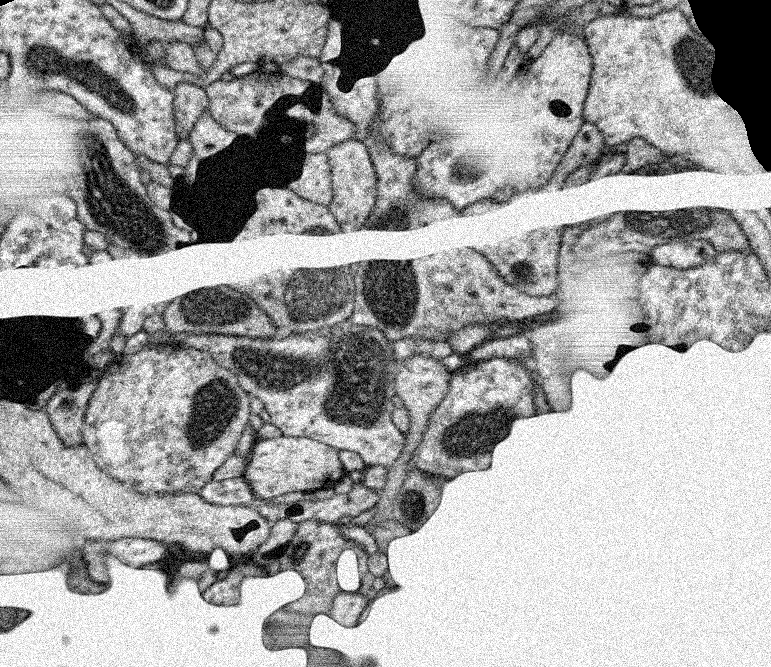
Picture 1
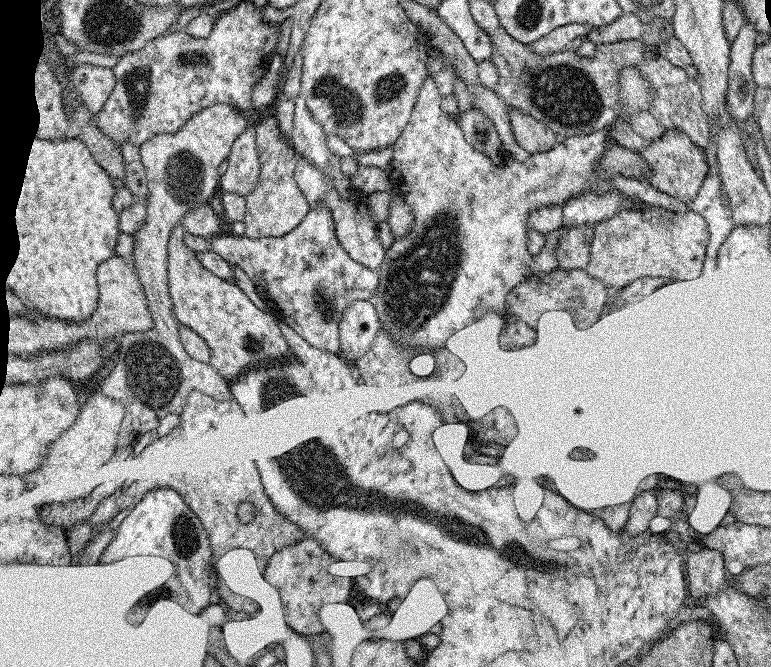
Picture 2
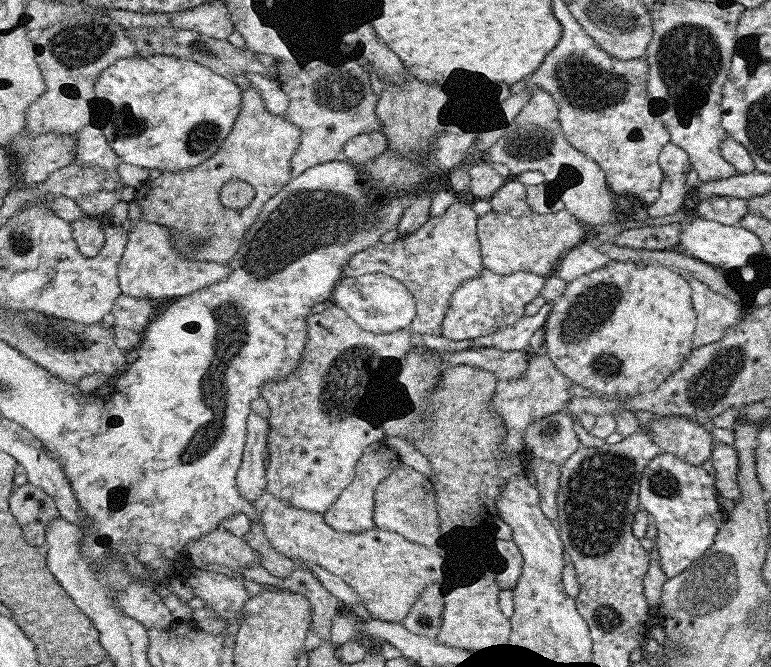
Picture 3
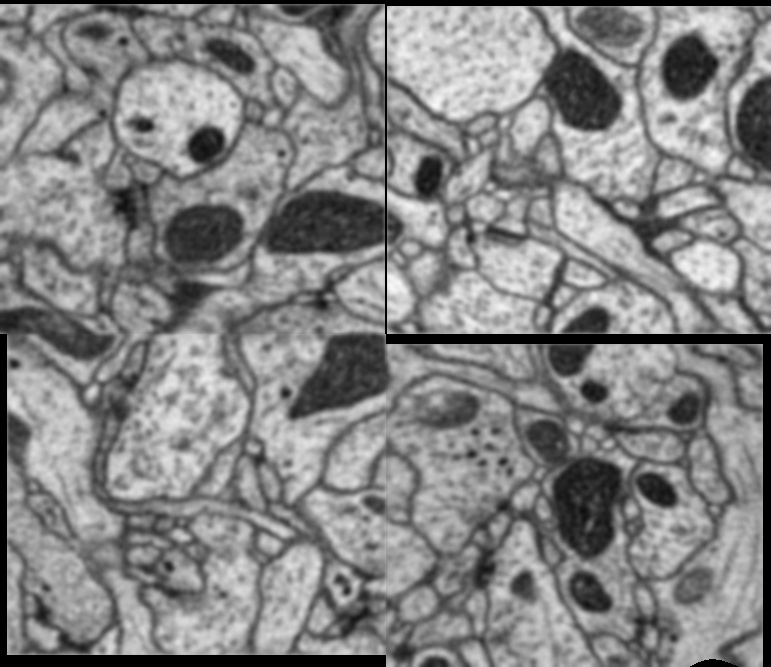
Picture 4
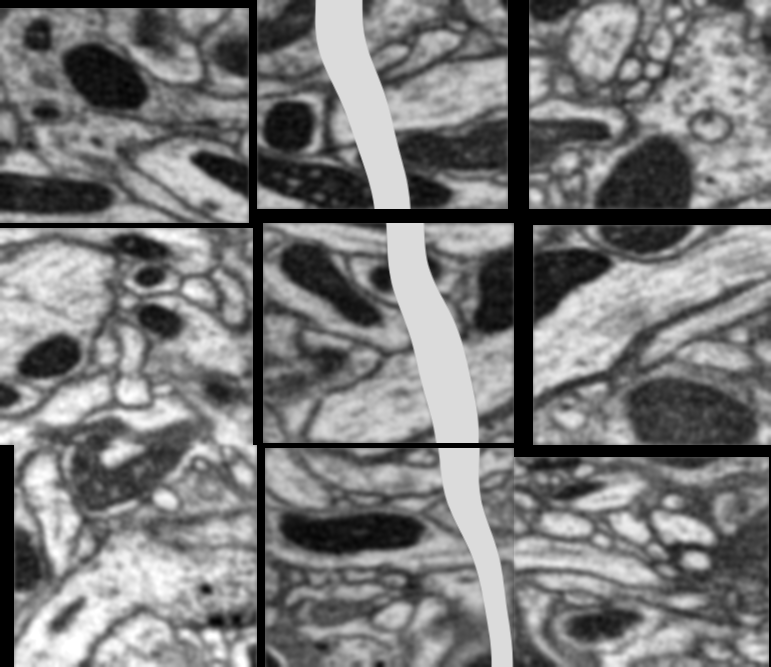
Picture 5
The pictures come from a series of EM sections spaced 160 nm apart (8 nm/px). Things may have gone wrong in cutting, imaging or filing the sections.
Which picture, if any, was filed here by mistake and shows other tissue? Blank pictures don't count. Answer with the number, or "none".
5

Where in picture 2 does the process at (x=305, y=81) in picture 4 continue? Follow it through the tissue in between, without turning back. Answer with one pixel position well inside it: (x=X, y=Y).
(x=80, y=453)

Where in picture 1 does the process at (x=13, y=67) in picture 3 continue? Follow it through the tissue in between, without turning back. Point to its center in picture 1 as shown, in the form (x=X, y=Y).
(x=652, y=76)

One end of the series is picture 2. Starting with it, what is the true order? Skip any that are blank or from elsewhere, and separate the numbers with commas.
2, 3, 4, 1

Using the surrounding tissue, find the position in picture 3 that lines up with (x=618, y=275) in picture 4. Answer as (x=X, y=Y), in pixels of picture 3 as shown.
(x=628, y=259)

